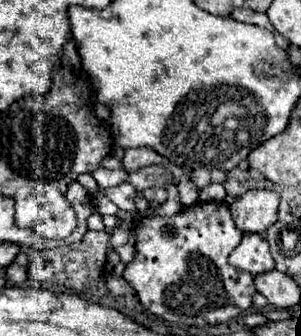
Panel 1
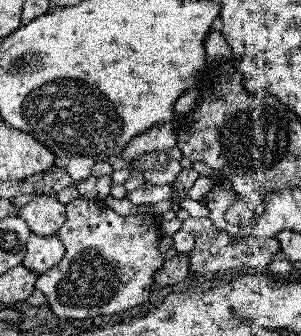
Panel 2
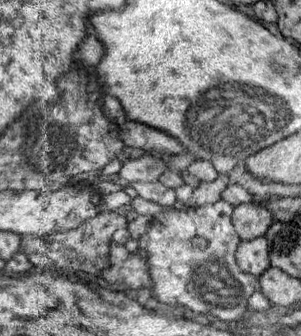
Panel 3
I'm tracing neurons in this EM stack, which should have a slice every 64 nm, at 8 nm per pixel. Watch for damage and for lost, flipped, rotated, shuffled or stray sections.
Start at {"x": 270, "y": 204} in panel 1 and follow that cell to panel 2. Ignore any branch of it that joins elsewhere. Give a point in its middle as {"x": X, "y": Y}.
{"x": 45, "y": 215}

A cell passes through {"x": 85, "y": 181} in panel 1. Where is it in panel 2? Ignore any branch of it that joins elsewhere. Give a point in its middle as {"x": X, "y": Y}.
{"x": 204, "y": 185}

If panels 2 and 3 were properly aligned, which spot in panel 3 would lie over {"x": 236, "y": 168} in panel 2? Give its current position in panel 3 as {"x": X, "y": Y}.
{"x": 65, "y": 172}

